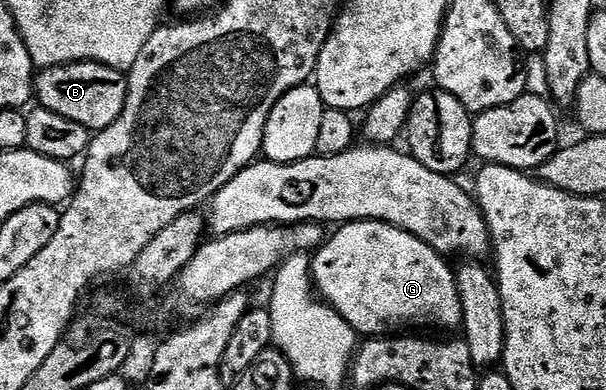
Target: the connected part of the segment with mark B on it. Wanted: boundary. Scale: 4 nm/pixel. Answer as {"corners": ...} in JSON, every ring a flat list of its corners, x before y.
{"corners":[[73,62,67,66,45,67,35,77,34,92,41,109,76,120,76,124,84,124,86,130,97,132,116,124,124,112,128,84,126,74,116,68,99,62]]}

